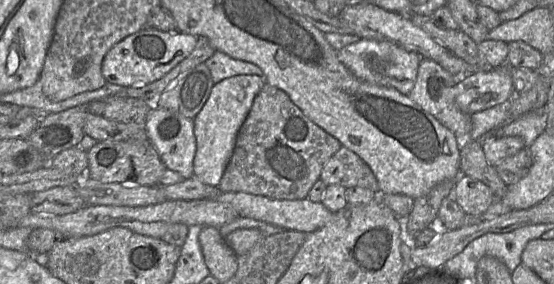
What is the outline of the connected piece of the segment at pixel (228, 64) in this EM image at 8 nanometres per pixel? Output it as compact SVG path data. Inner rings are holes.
M216 51L204 64L209 69L214 84L236 75L264 77L263 71L255 64L231 58L220 51Z

